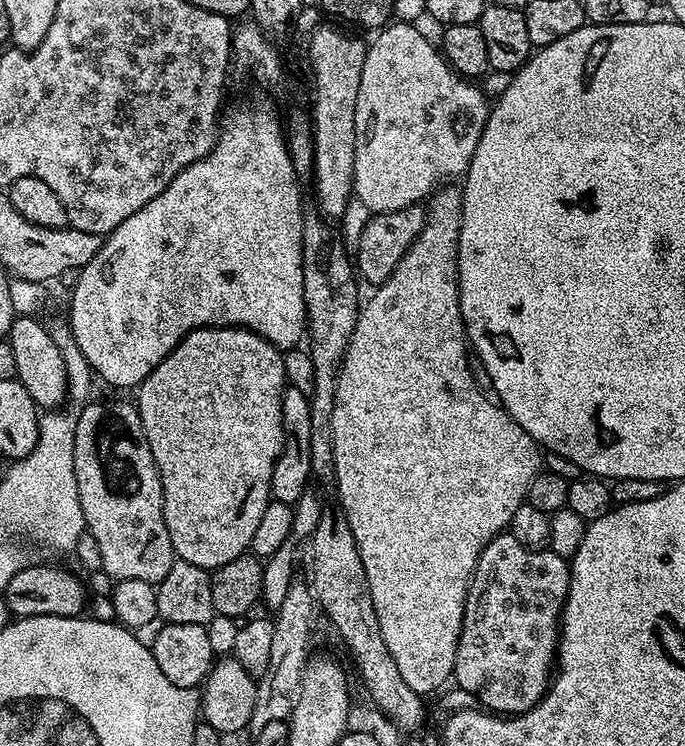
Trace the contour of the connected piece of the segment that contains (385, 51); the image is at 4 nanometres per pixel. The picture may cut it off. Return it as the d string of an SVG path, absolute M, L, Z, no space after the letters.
M399 22L389 23L387 26L379 29L376 36L368 44L368 53L366 54L366 63L362 65L362 82L358 86L358 106L354 109L354 182L352 190L355 199L361 200L363 205L369 208L372 214L377 212L389 212L390 210L402 210L411 204L418 204L427 201L432 195L437 185L444 186L455 178L463 177L470 166L470 158L474 158L474 150L478 150L478 138L482 138L482 130L486 126L488 118L488 109L490 107L489 97L485 89L480 88L479 83L471 79L458 75L444 59L439 47L432 44L419 32L416 24L402 24Z

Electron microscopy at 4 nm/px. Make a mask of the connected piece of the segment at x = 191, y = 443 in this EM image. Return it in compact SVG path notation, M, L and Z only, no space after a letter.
M199 328L138 385L134 403L154 454L164 495L164 521L173 553L199 568L215 570L252 547L254 530L272 494L272 475L284 445L284 356L249 328Z

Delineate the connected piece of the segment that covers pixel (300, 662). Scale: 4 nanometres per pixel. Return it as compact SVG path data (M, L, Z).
M296 578L293 581L280 608L274 612L270 666L266 666L266 674L259 677L254 698L251 727L256 730L266 725L266 722L279 719L287 721L300 697L304 667L310 659L308 643L312 640L312 608L314 610L314 593L311 587L305 581L303 584L301 580Z

